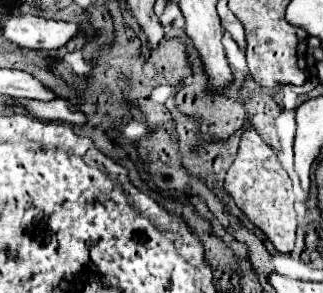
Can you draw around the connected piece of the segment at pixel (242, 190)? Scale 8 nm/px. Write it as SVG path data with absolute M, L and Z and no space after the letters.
M248 122L240 140L238 156L226 172L224 188L256 226L296 226L296 196L292 192L292 180L282 168L276 152L262 142Z

